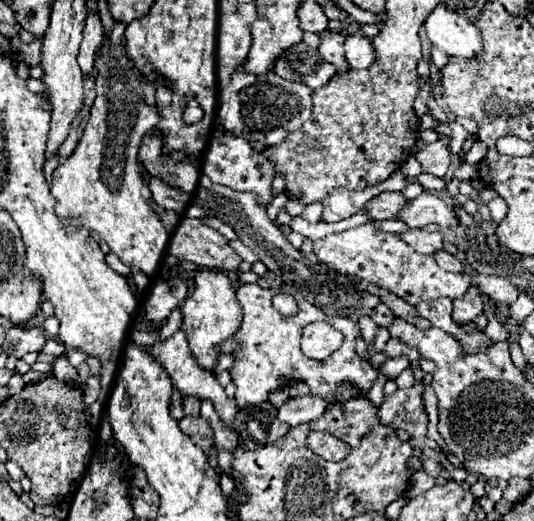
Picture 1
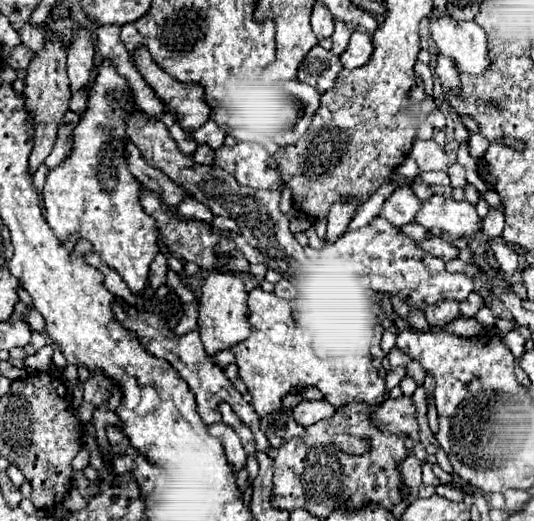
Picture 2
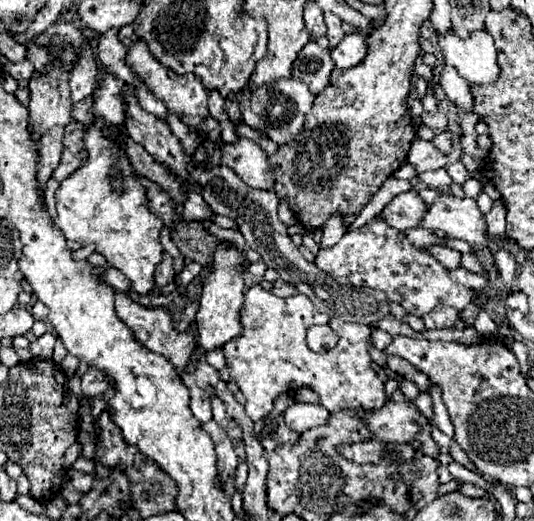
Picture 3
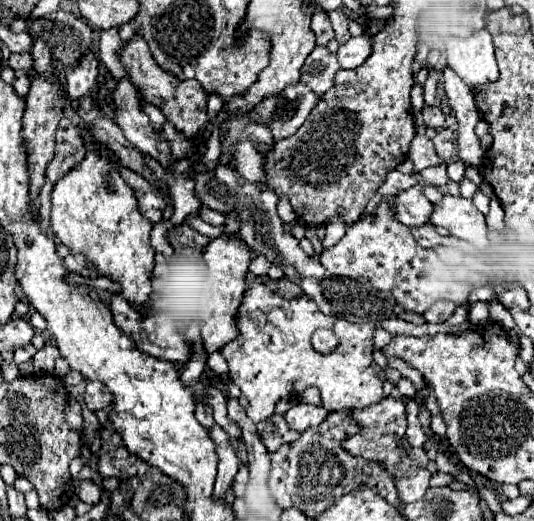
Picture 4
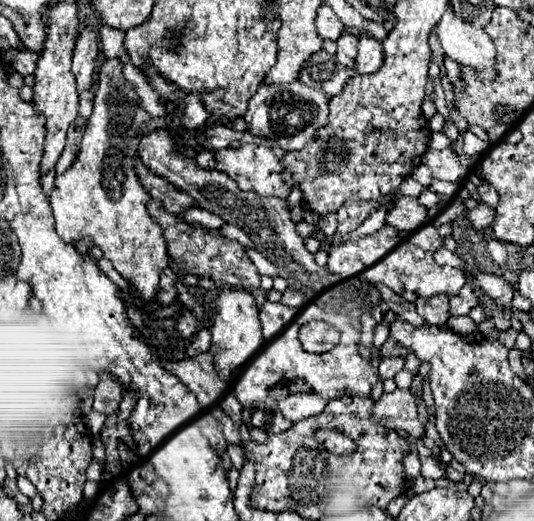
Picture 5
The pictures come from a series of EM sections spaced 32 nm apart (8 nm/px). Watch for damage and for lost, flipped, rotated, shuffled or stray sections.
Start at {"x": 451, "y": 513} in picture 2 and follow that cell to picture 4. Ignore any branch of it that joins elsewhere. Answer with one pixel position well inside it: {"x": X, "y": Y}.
{"x": 449, "y": 518}

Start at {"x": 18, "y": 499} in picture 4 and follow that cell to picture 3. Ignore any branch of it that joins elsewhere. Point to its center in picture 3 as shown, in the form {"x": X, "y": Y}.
{"x": 8, "y": 488}

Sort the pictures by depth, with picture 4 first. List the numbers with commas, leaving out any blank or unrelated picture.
4, 3, 2, 5, 1

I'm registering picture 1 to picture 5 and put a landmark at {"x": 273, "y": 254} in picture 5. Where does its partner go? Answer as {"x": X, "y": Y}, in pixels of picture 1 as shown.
{"x": 251, "y": 241}

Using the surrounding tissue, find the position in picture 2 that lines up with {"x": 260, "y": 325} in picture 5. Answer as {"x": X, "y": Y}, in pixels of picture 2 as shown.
{"x": 249, "y": 312}

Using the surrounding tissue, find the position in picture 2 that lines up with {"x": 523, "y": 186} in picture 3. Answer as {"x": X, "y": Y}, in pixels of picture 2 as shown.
{"x": 520, "y": 188}

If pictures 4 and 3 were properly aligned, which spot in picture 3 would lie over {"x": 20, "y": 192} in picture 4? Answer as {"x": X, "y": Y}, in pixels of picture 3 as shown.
{"x": 26, "y": 194}

